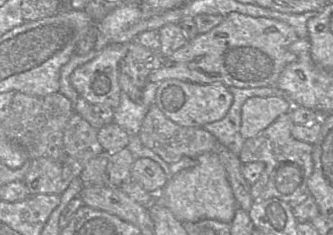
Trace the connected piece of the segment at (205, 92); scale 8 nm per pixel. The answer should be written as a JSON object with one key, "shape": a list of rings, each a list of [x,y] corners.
{"shape":[[[171,79],[159,83],[155,104],[171,121],[184,127],[203,128],[206,124],[225,117],[233,102],[228,87],[220,83],[196,84]]]}

